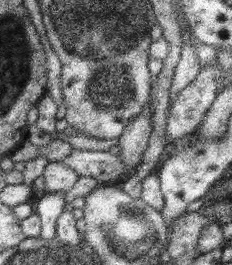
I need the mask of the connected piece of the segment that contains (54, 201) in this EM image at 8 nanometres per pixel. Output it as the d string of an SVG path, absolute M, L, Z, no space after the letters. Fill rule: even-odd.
M66 190L60 192L43 192L34 203L33 212L39 217L40 232L38 236L44 240L54 238L55 223L58 216L64 211L66 203L63 202Z

